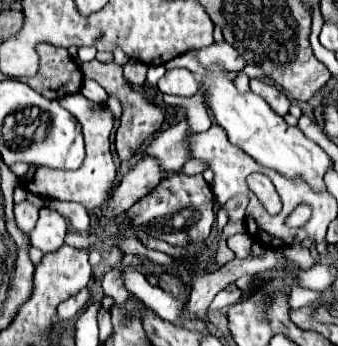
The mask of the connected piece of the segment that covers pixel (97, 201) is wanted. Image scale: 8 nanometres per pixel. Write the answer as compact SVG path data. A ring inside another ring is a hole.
M72 93L60 99L60 105L70 111L78 121L82 121L82 133L86 141L86 159L80 169L74 171L62 171L42 165L32 165L24 177L24 189L42 197L58 199L58 201L76 201L82 203L86 209L102 207L108 201L108 195L112 193L112 187L116 187L116 165L110 153L110 131L114 127L114 115L106 105L96 105L88 101L82 93Z

